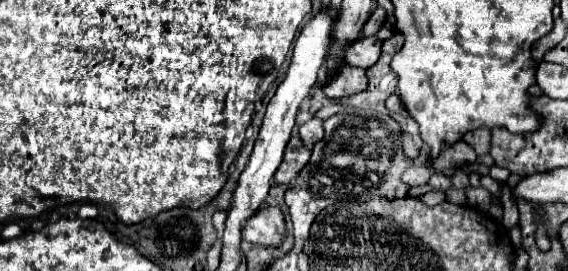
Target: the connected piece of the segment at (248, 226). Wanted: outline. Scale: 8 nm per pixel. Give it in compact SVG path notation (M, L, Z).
M261 206L243 226L243 240L249 244L277 246L285 234L283 212L275 206Z

